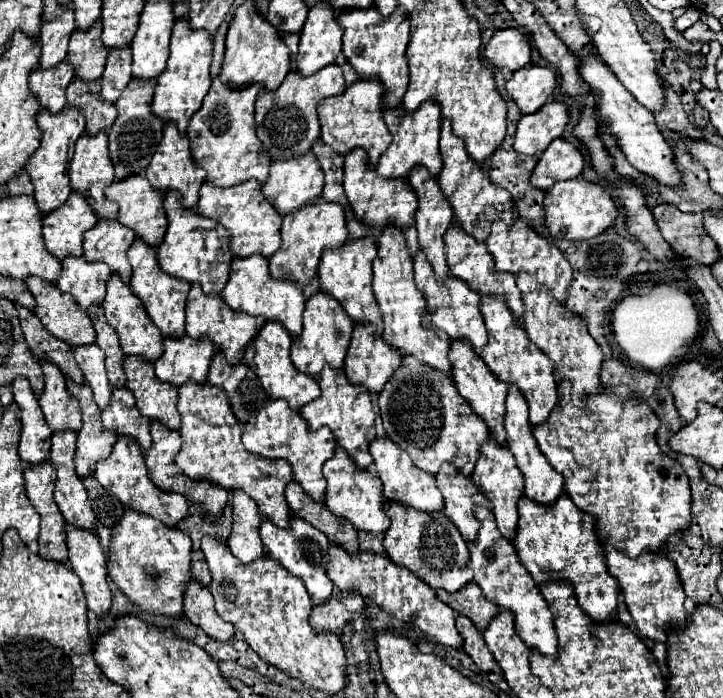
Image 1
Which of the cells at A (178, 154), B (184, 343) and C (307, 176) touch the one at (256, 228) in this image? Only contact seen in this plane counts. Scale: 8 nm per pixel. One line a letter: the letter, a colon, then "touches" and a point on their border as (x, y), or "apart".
A: touches (198, 194)
B: apart
C: touches (270, 203)

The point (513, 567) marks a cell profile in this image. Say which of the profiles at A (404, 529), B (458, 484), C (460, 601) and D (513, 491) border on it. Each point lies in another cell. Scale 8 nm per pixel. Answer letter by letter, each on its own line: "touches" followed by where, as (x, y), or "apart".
A: touches (467, 561)
B: touches (477, 519)
C: touches (484, 595)
D: touches (497, 527)

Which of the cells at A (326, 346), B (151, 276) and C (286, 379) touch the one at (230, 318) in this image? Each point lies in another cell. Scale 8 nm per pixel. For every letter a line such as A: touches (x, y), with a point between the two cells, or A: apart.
A: apart
B: touches (185, 308)
C: touches (253, 340)

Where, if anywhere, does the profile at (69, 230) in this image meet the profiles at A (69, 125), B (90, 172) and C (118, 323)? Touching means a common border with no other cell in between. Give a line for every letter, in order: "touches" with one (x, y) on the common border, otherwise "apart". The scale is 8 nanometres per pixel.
A: touches (60, 205)
B: touches (88, 202)
C: apart

